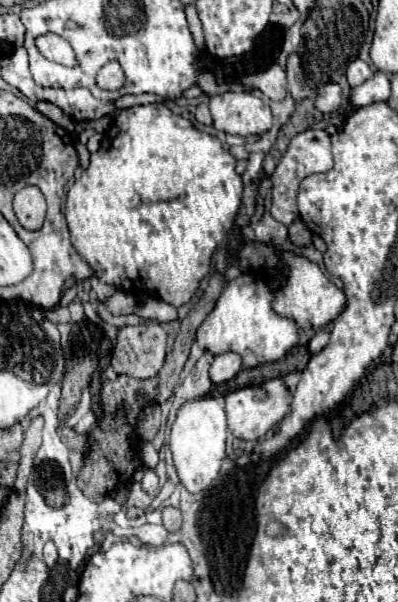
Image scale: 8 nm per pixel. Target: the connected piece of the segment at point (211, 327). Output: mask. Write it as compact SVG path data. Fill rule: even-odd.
M243 273L241 277L229 281L215 309L197 329L197 345L213 355L235 351L241 355L245 367L257 367L281 359L291 347L297 345L299 329L295 321L277 317L271 311L271 297L271 289L263 281L253 279L249 273ZM241 293L245 293L245 297L241 297Z

